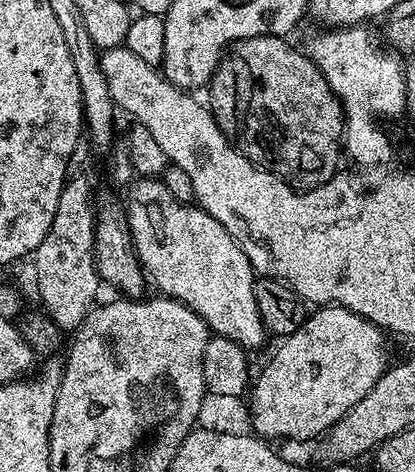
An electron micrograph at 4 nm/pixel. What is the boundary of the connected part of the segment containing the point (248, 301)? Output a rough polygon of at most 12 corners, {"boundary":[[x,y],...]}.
{"boundary":[[160,178],[126,191],[147,279],[215,335],[262,347],[235,238]]}

